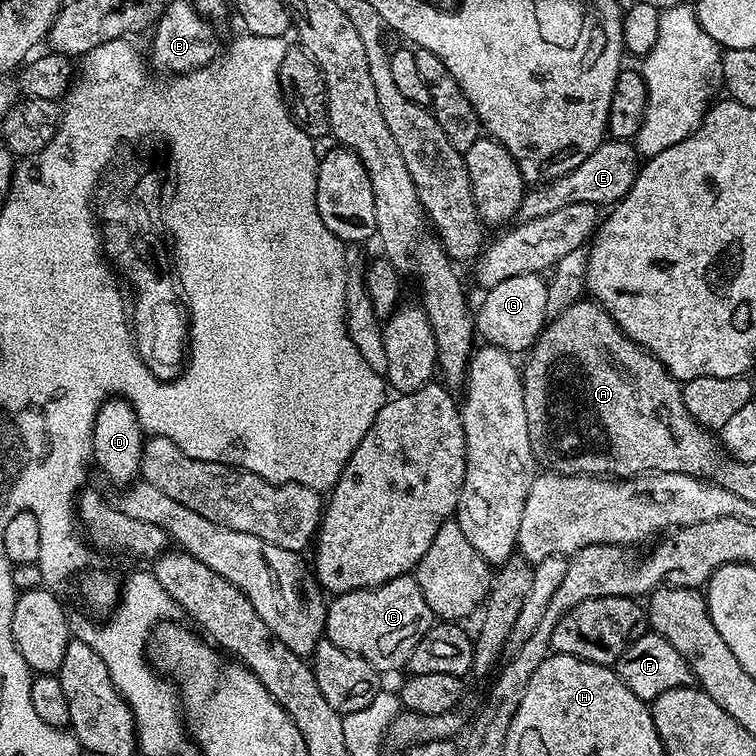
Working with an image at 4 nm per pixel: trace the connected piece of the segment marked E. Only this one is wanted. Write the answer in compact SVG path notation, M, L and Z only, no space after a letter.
M605 139L604 143L590 154L583 162L578 162L574 170L562 174L546 184L529 187L520 203L518 213L521 221L542 218L546 214L554 214L554 210L562 210L562 206L575 204L595 204L597 206L615 206L623 200L624 195L634 186L636 173L642 167L641 157L635 147L626 140Z

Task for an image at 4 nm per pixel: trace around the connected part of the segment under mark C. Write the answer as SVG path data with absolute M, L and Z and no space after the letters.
M415 575L399 576L377 588L363 588L341 592L331 597L324 627L326 639L342 650L358 654L370 662L381 674L403 669L408 663L414 646L430 630L434 617Z

